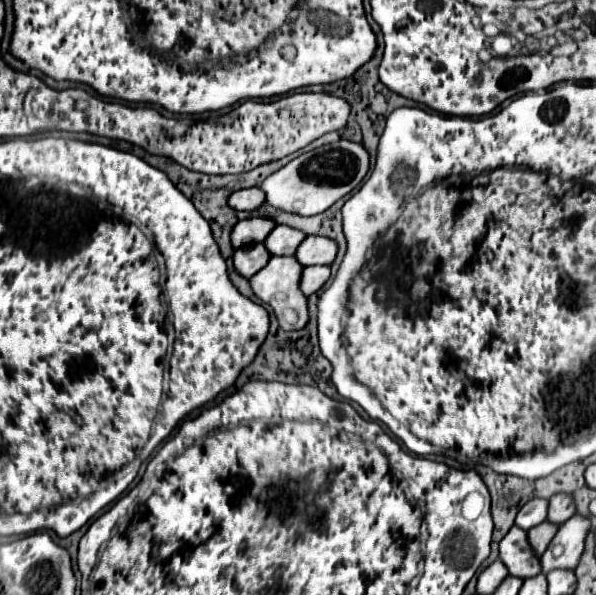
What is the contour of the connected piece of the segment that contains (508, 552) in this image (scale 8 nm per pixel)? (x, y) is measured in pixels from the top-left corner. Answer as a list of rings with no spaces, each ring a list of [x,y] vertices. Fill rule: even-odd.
[[[516,525],[500,541],[500,561],[508,567],[512,577],[528,579],[540,573],[540,561],[526,539],[526,531]]]

